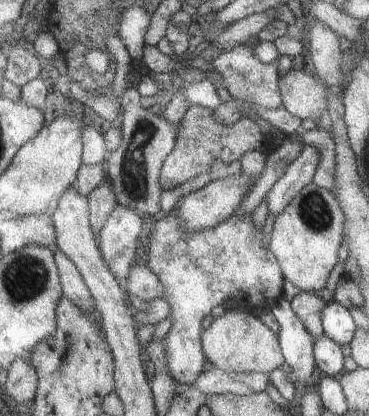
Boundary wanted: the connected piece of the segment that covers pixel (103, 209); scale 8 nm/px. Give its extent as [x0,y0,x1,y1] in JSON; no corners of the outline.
[89,162,117,243]

